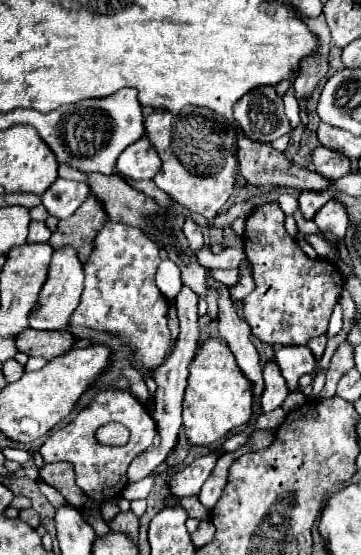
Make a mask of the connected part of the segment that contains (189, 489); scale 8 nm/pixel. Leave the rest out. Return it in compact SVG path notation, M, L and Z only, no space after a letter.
M210 452L192 464L188 464L182 472L172 474L170 480L170 494L174 496L198 496L202 484L210 476L210 472L216 466L216 460L222 456L222 452Z

